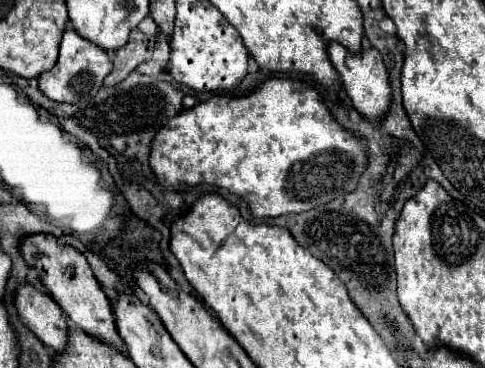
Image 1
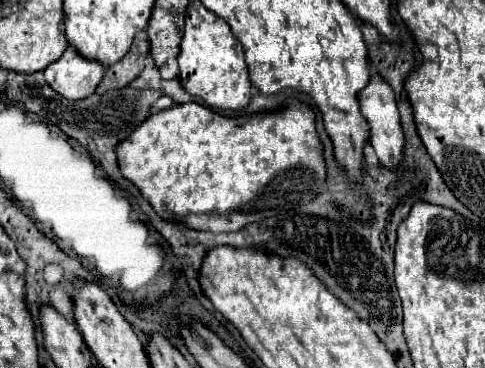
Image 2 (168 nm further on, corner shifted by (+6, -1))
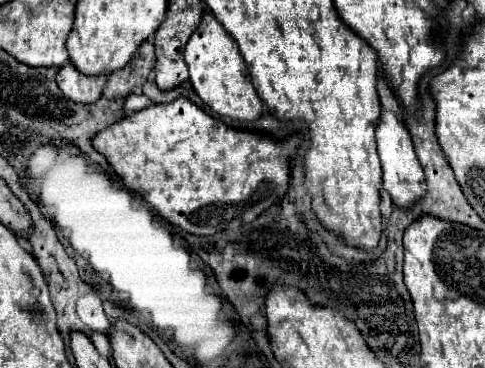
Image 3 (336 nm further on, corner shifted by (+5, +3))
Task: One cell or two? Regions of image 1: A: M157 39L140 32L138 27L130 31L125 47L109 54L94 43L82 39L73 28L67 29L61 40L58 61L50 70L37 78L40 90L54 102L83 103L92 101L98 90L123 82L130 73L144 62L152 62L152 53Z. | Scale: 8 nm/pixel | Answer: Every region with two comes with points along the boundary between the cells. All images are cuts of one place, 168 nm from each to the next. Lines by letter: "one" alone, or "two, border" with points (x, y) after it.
A: two, border (112, 54), (112, 67), (102, 80), (103, 86)

